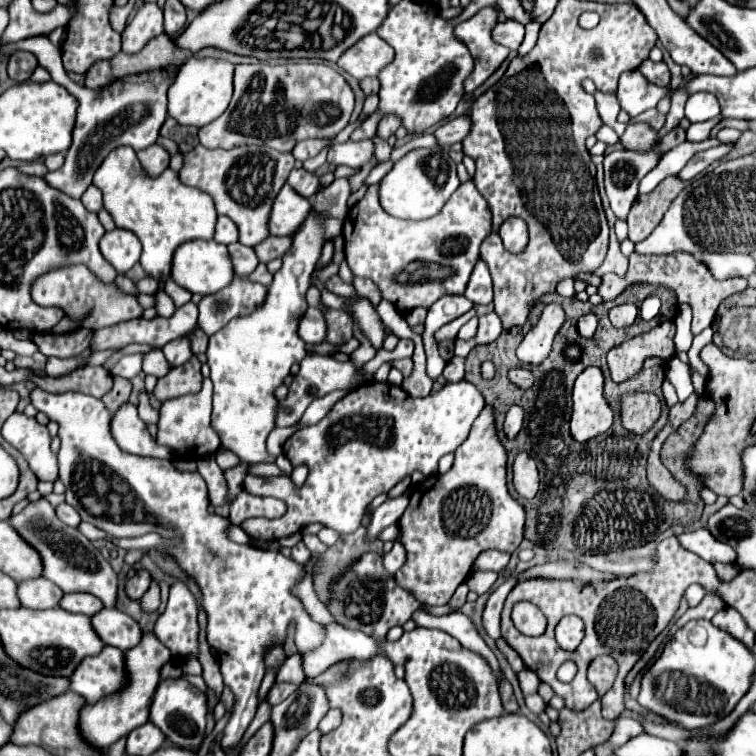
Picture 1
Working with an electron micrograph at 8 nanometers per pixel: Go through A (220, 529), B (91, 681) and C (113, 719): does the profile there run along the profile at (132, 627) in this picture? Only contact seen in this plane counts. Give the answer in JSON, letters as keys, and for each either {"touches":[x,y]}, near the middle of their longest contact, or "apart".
{"A":"apart","B":{"touches":[114,646]},"C":{"touches":[136,644]}}

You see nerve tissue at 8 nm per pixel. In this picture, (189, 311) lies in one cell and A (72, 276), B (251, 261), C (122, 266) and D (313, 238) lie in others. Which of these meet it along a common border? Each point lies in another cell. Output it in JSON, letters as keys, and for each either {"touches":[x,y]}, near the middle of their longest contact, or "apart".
{"A":{"touches":[118,322]},"B":"apart","C":"apart","D":{"touches":[208,344]}}

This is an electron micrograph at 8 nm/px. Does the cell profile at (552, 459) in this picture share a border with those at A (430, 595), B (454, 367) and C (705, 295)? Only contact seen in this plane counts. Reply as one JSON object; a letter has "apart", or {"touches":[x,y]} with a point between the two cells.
{"A":{"touches":[525,520]},"B":{"touches":[464,368]},"C":{"touches":[667,288]}}

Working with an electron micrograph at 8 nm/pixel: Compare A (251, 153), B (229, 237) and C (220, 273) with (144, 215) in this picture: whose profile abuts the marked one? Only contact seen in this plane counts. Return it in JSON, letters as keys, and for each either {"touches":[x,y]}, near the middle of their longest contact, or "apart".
{"A":{"touches":[200,190]},"B":{"touches":[214,227]},"C":{"touches":[181,244]}}

